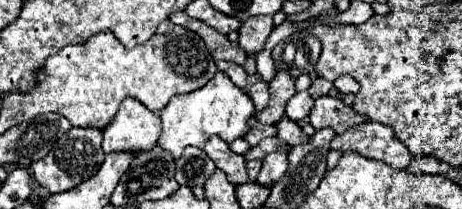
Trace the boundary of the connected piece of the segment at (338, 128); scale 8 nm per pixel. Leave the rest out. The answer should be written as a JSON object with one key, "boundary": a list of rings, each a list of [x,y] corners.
{"boundary":[[[321,96],[315,100],[315,106],[309,114],[309,124],[315,130],[321,130],[325,126],[333,128],[335,134],[347,132],[351,126],[365,124],[367,116],[355,114],[351,106],[343,104],[341,98],[331,98],[331,96]]]}

